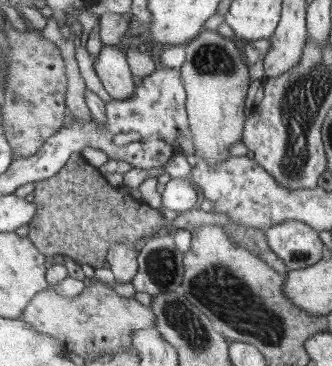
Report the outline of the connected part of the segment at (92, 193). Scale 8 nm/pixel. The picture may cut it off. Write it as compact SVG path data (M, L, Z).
M80 153L74 154L70 161L51 179L37 182L34 190L34 201L37 205L37 214L29 224L29 238L34 241L38 249L46 256L50 255L69 255L82 264L88 264L95 270L108 268L107 255L112 246L117 242L129 243L135 251L140 252L143 246L152 237L171 229L185 229L192 231L200 227L222 224L222 215L211 209L204 211L200 206L196 209L180 212L178 216L167 223L165 218L159 213L158 209L150 207L142 200L136 200L125 187L112 187L108 184L105 177L101 175L98 168L93 167L84 159Z

